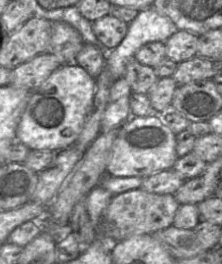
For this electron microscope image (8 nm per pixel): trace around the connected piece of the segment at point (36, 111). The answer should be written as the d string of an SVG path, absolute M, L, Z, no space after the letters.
M76 63L63 64L34 91L16 130L16 138L31 150L60 151L75 144L90 110L96 80Z

